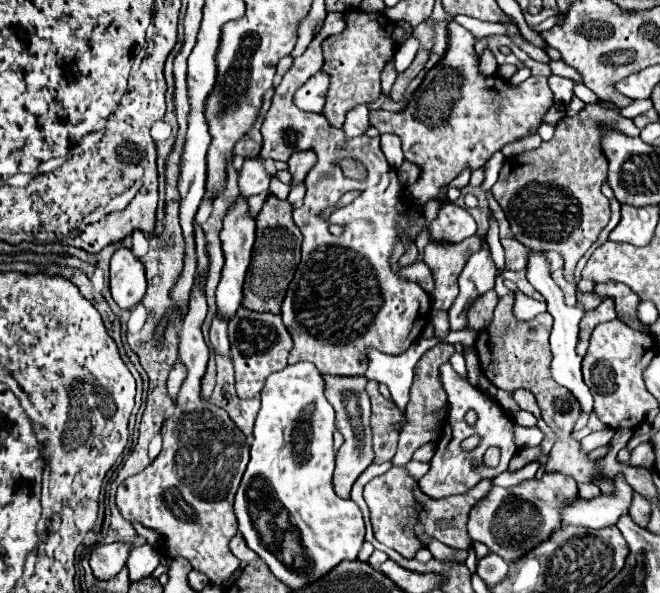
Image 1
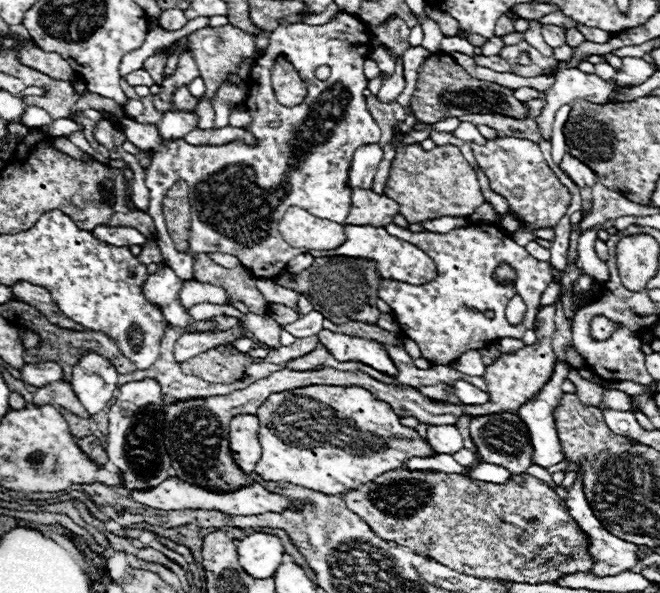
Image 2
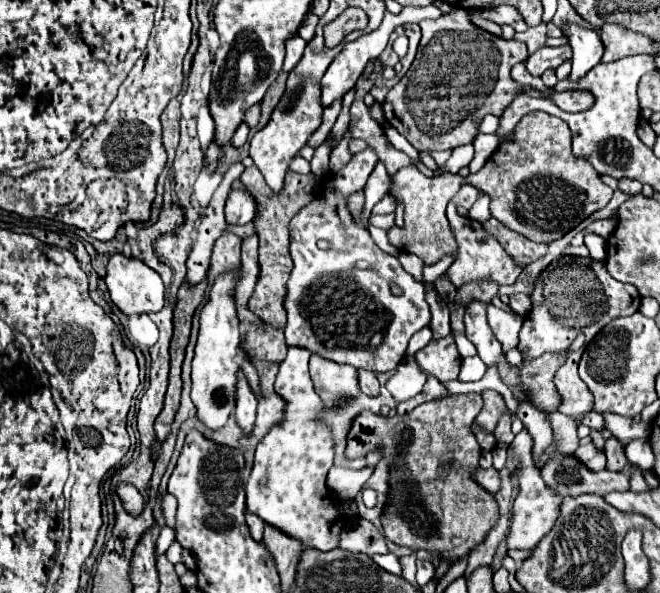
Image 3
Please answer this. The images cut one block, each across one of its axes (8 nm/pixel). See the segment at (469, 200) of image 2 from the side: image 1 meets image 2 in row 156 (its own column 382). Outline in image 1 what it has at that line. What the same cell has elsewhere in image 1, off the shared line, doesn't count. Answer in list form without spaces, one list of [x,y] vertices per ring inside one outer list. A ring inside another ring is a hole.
[[[368,382],[366,392],[372,400],[372,434],[374,434],[374,462],[382,464],[394,458],[400,422],[404,418],[404,410],[384,398],[378,390],[378,382]]]

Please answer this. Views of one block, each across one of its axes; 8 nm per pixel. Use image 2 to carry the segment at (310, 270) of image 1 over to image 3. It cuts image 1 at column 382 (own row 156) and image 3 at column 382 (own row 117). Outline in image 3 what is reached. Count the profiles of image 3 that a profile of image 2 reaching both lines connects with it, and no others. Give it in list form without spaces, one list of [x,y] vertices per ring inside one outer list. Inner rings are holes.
[[[372,148],[354,154],[352,160],[332,176],[332,182],[324,182],[324,192],[320,192],[318,200],[290,222],[294,270],[288,280],[284,308],[288,312],[288,346],[302,346],[354,368],[386,372],[400,364],[410,336],[428,326],[430,306],[426,302],[424,282],[414,280],[394,256],[382,252],[372,242],[368,230],[352,222],[350,210],[346,208],[344,196],[364,188],[376,162],[378,156]],[[318,240],[326,240],[330,248],[318,248]],[[392,286],[400,286],[402,294],[392,294]]]

